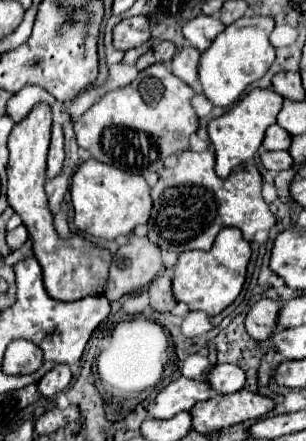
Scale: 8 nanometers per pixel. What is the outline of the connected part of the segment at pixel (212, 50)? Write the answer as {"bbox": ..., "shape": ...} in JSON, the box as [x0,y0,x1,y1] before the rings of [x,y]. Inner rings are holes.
{"bbox":[200,16,274,108],"shape":[[[254,16],[254,18],[240,18],[238,22],[226,26],[222,34],[212,42],[212,46],[200,56],[200,82],[204,96],[212,102],[216,108],[230,108],[234,106],[244,90],[260,80],[270,64],[274,62],[274,48],[268,42],[268,36],[274,28],[272,18]]]}

